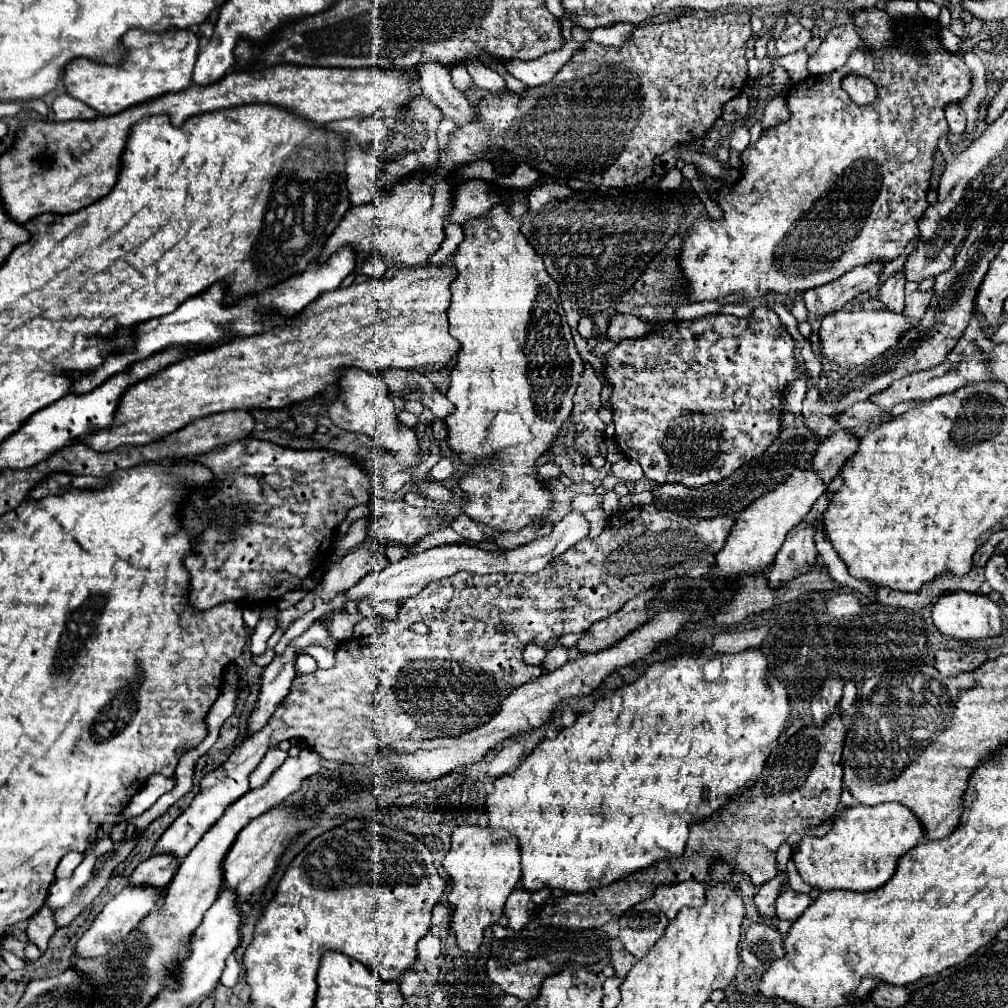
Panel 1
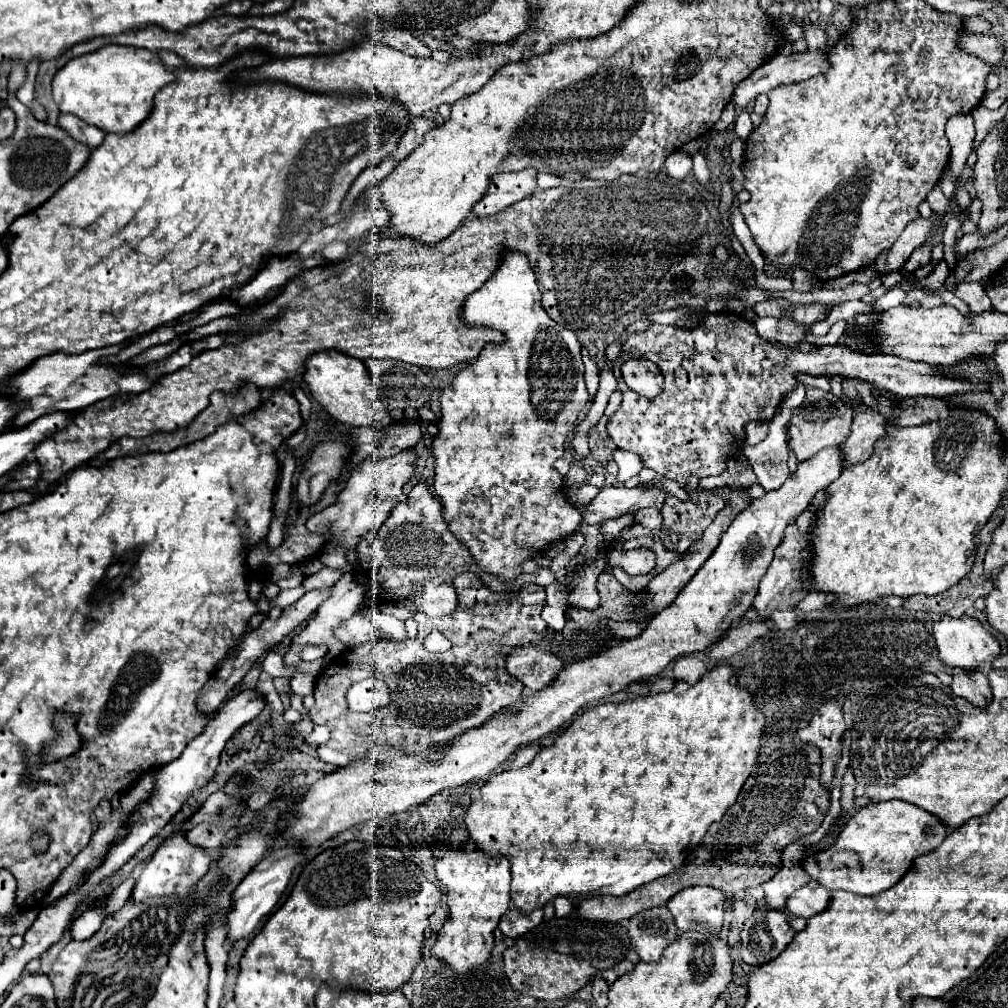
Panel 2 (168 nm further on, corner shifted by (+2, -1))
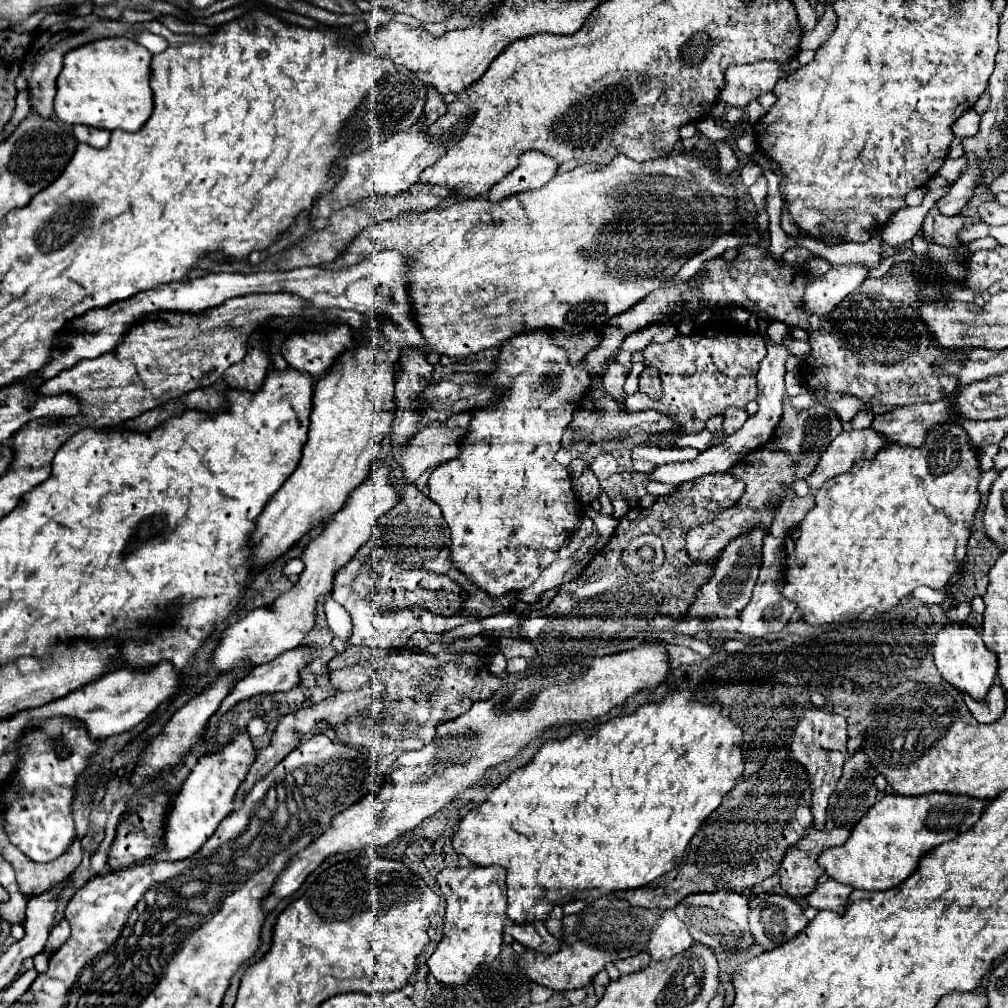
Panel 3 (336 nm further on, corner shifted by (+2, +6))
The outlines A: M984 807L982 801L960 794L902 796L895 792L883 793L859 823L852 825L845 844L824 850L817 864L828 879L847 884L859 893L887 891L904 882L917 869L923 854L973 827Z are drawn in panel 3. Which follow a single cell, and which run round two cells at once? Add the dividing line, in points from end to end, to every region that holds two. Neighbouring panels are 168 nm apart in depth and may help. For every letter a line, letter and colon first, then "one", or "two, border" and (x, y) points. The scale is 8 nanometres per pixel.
A: one

